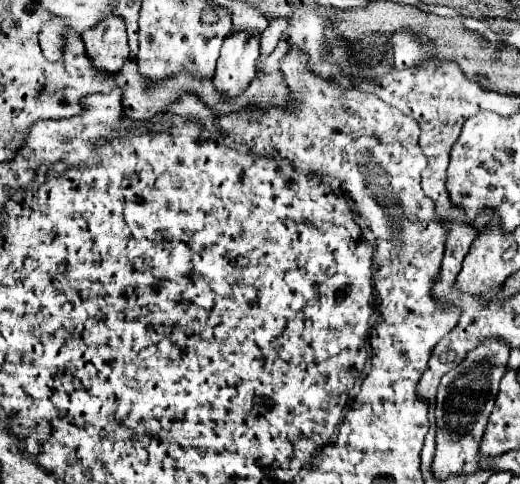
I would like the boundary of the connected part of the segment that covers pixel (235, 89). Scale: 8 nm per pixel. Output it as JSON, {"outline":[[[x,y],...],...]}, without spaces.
{"outline":[[[233,31],[225,37],[223,47],[221,47],[221,57],[217,61],[217,71],[215,71],[215,87],[223,91],[229,97],[237,97],[255,77],[255,61],[259,57],[259,31]]]}

